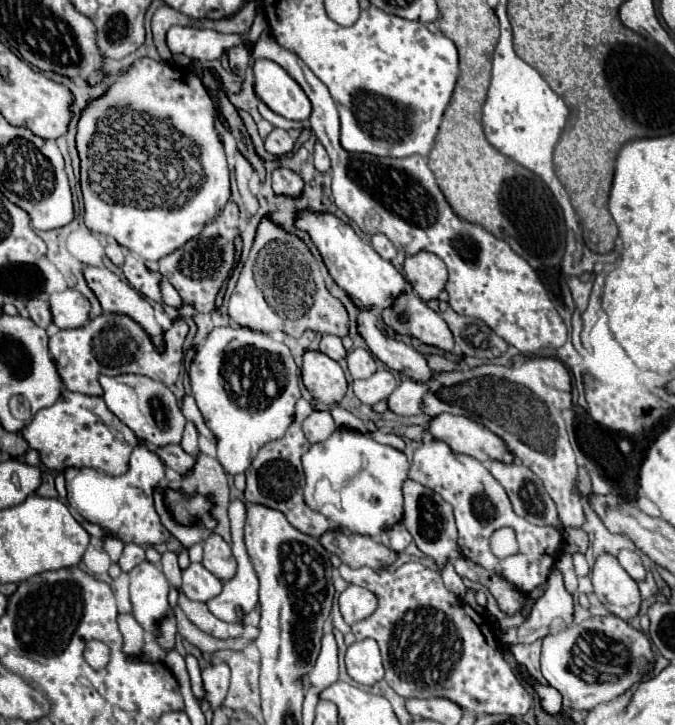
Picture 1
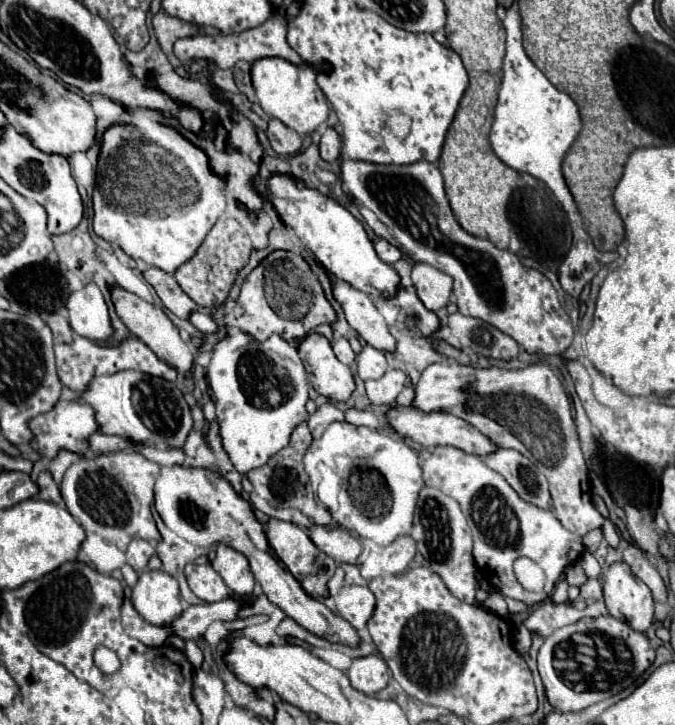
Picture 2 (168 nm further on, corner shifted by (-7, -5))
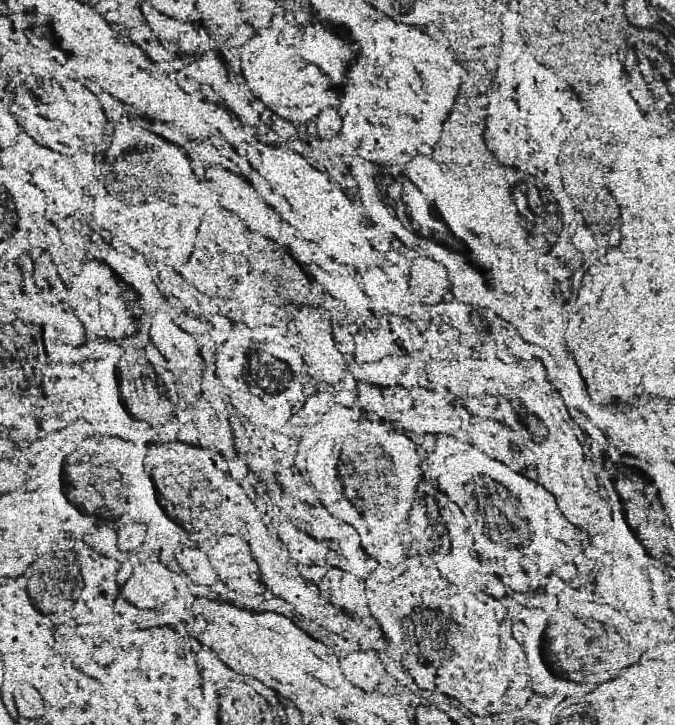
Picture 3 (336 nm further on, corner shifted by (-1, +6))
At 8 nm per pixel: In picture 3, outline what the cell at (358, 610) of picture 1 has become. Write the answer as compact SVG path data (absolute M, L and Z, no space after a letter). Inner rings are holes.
M328 568L316 586L328 604L348 612L352 612L362 602L362 582L340 568Z

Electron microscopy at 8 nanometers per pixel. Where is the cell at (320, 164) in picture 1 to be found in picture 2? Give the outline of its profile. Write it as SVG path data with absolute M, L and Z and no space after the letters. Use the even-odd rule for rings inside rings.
M328 125L326 131L322 133L322 139L320 139L320 155L322 155L322 159L336 161L338 155L340 155L340 147L342 147L340 133L334 127Z

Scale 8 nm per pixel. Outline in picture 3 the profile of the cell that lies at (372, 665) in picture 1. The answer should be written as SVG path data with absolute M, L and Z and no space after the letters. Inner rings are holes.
M354 650L354 652L342 654L340 670L348 684L364 692L372 692L380 682L380 678L384 676L380 662L374 658L372 652L366 652L366 650Z

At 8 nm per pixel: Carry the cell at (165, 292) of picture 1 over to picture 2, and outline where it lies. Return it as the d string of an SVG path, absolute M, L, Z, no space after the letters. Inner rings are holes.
M192 313L192 317L190 317L190 323L194 325L194 327L198 327L202 333L216 333L218 331L218 325L208 317L208 315L202 315L202 313Z

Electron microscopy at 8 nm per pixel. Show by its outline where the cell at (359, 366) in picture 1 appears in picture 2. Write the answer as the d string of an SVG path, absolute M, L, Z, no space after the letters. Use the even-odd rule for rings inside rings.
M364 345L362 351L358 353L356 357L356 363L358 363L358 375L360 379L378 379L386 373L388 369L388 363L386 363L386 355L384 351L378 351L370 345Z

